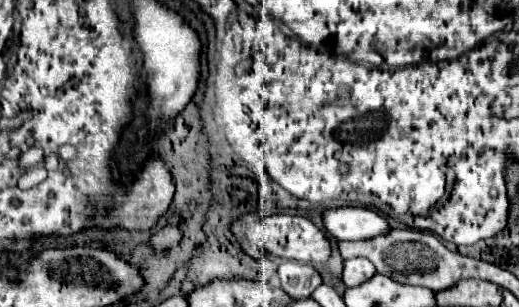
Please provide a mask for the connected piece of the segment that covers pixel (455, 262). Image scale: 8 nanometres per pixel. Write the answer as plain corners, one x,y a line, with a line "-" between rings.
391,229
385,235
377,235
373,239
365,241
339,241
337,243
339,253
343,259
351,257
367,257
377,273
389,275
393,279
401,279
409,285
425,285
433,291
439,291
443,287
449,287
451,283
457,283
459,279
471,279
479,277
491,283
499,285
499,265
487,263
481,259
473,259
455,251
449,251
439,239
427,233
417,233
417,231
407,231
407,229

